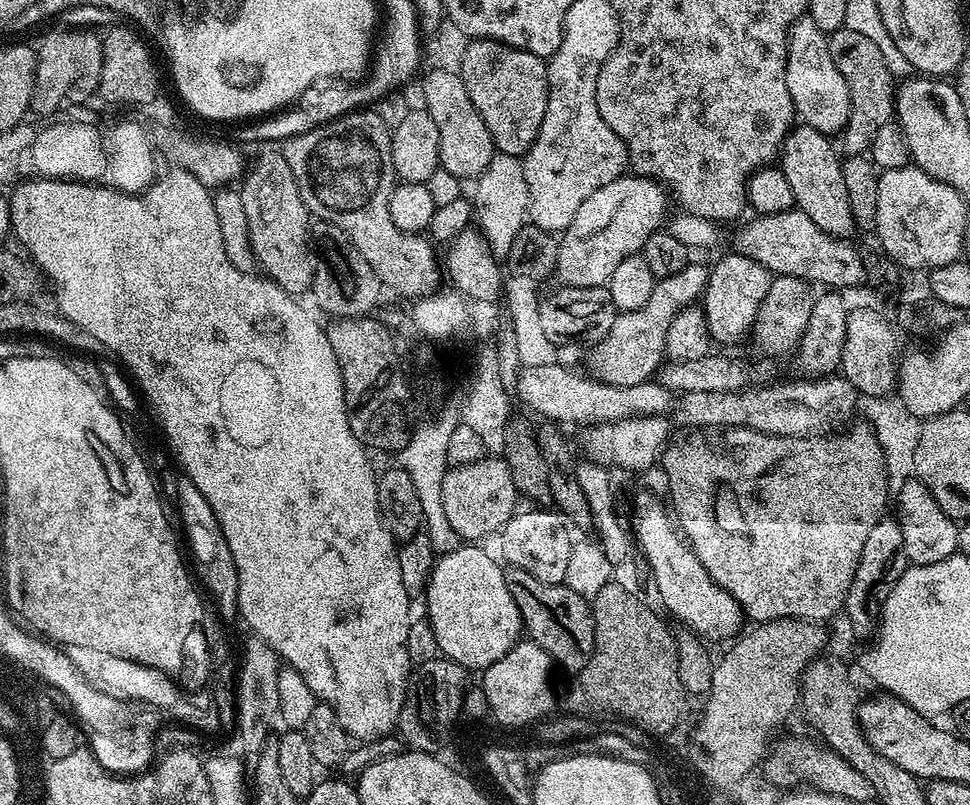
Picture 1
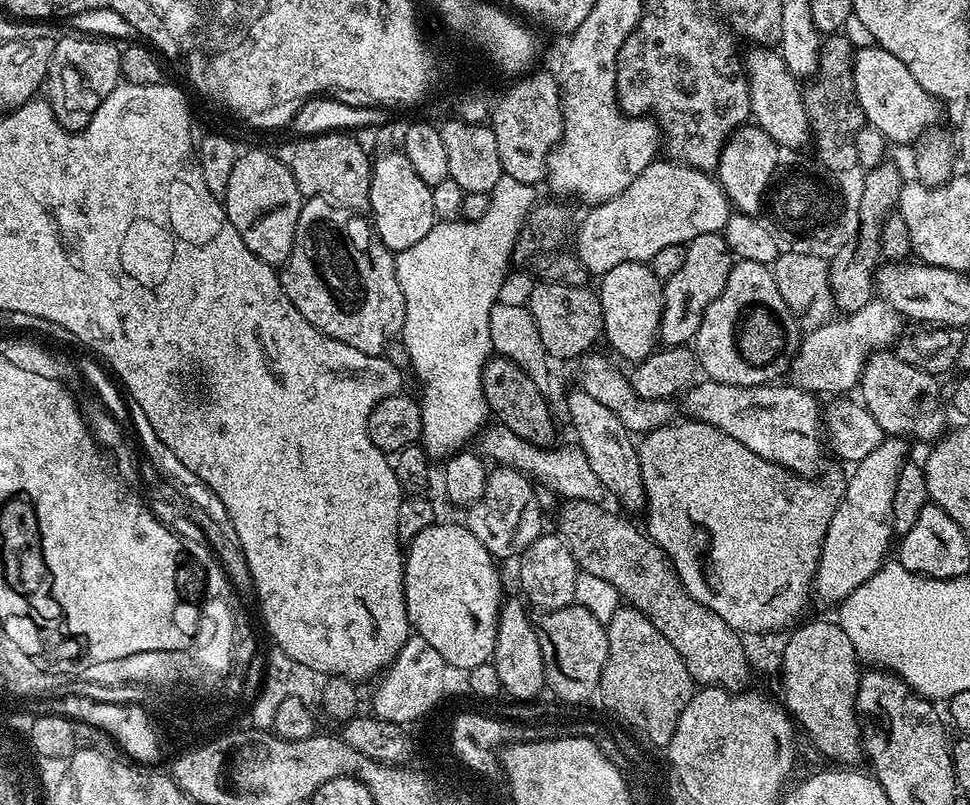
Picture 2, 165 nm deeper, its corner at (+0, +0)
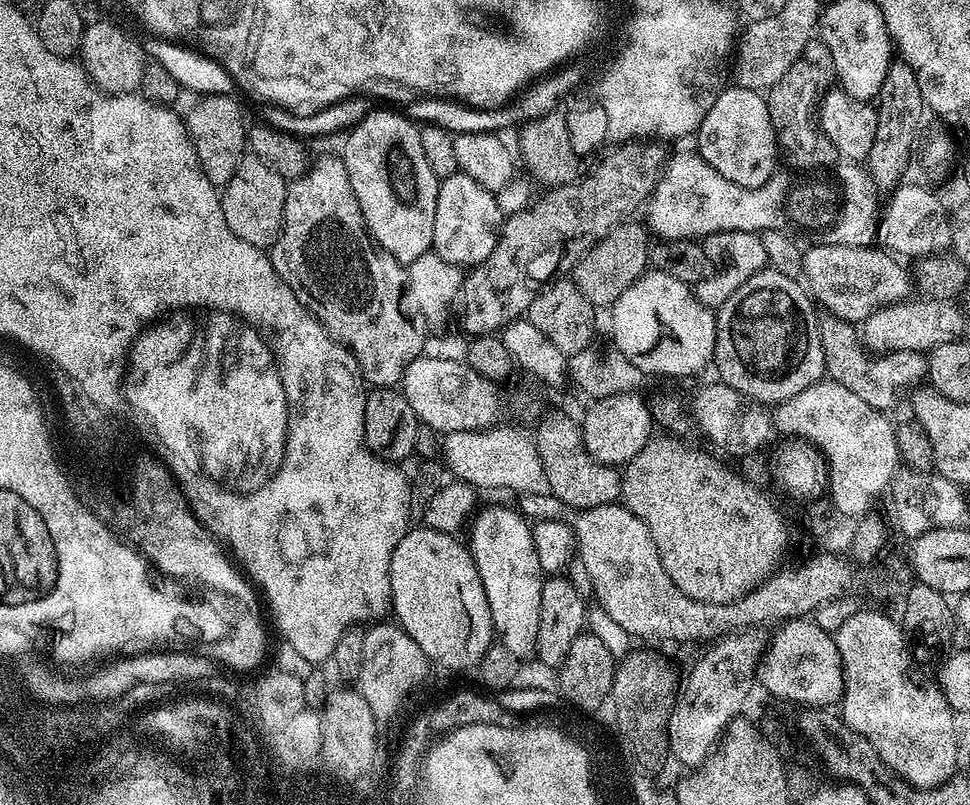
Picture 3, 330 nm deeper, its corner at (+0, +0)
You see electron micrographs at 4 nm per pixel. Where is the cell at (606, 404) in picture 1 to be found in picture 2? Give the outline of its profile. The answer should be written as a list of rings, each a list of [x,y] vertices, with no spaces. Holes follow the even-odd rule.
[[[707,378],[693,383],[683,393],[684,408],[693,420],[714,426],[730,438],[742,442],[746,450],[764,454],[772,464],[791,466],[802,474],[821,470],[824,444],[820,441],[822,404],[813,393],[791,382],[773,382],[758,386],[730,386]]]

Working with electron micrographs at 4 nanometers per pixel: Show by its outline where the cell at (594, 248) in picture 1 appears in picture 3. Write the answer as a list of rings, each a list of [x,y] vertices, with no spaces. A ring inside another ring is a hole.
[[[680,152],[665,161],[661,169],[659,181],[652,192],[649,201],[651,233],[656,238],[668,240],[700,240],[711,233],[725,232],[726,230],[742,230],[743,232],[755,232],[762,234],[766,229],[774,229],[782,224],[782,196],[784,196],[784,186],[786,186],[786,176],[784,168],[778,168],[765,182],[762,187],[748,188],[738,186],[730,182],[728,178],[723,178],[718,170],[714,170],[709,163],[696,153]]]

